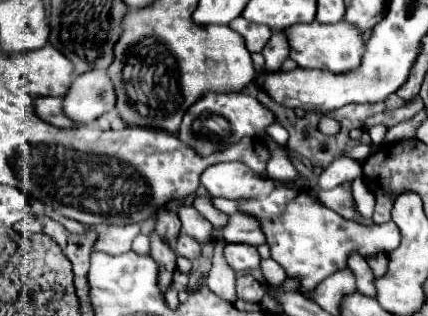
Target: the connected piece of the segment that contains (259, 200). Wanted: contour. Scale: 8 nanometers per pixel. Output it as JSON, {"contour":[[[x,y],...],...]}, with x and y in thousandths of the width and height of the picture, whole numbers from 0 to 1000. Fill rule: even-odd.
{"contour":[[[568,513],[498,519],[474,544],[470,582],[493,620],[549,633],[558,671],[582,677],[605,703],[619,766],[633,785],[633,816],[661,842],[671,880],[699,886],[699,924],[708,937],[727,930],[764,873],[811,848],[820,797],[834,797],[862,823],[881,804],[914,804],[937,772],[937,741],[923,703],[843,715],[797,690],[787,671],[736,633],[722,608],[699,608],[671,639],[671,595],[680,595],[680,576],[605,557]]]}

